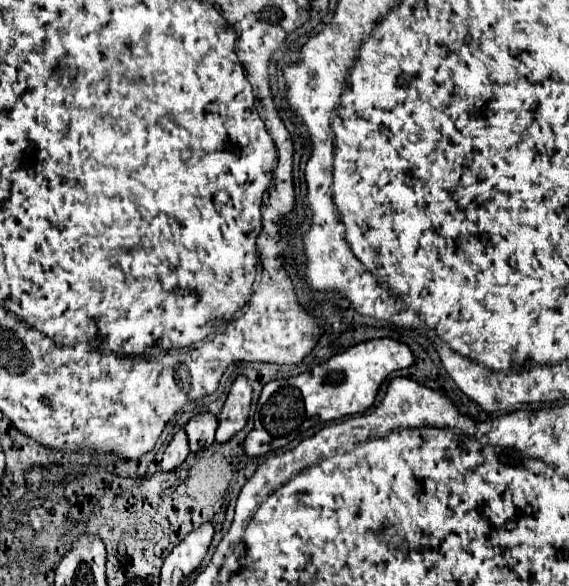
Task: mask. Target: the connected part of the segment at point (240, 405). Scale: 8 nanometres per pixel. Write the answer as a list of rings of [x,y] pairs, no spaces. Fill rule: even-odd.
[[[237,376],[227,396],[227,402],[219,414],[219,428],[217,428],[217,444],[229,442],[243,426],[247,424],[251,410],[251,386],[245,376]]]

